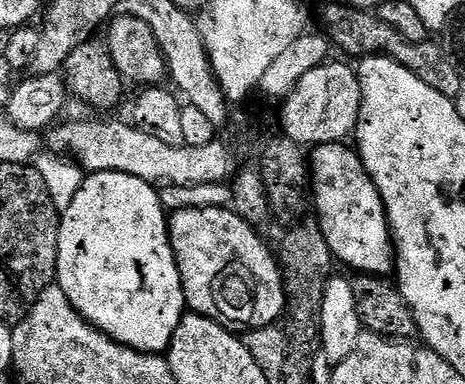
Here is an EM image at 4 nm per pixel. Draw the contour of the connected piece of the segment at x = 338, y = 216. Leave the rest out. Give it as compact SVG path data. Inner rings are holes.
M325 143L311 151L311 199L317 202L315 215L320 220L327 245L338 264L346 263L353 273L389 277L395 271L395 248L391 242L389 219L385 216L385 206L373 178L367 173L361 156L352 146L345 143Z

